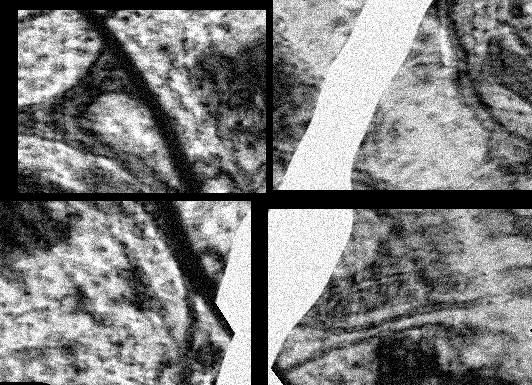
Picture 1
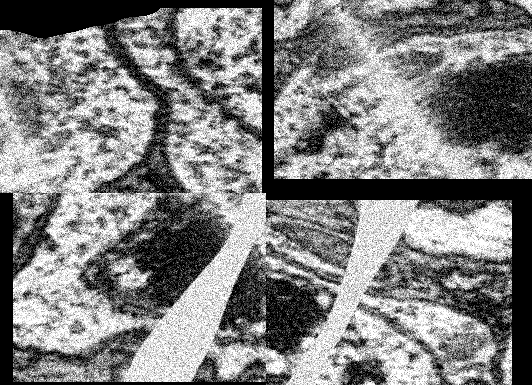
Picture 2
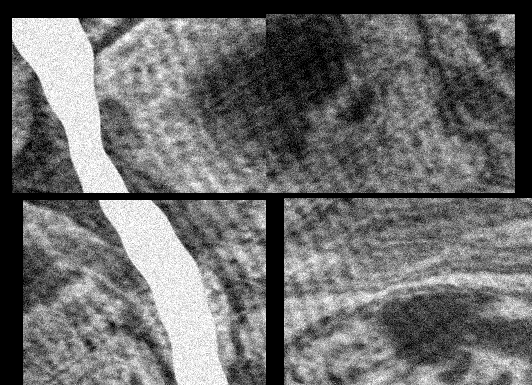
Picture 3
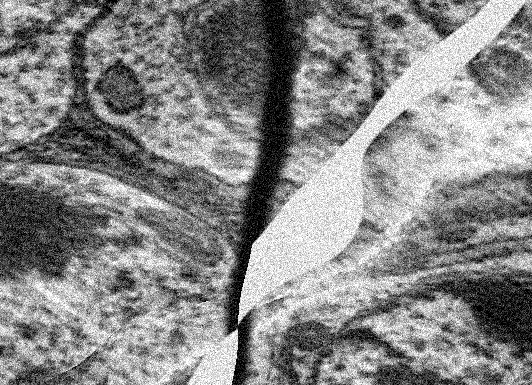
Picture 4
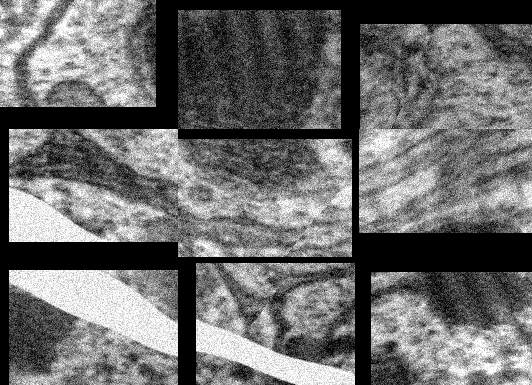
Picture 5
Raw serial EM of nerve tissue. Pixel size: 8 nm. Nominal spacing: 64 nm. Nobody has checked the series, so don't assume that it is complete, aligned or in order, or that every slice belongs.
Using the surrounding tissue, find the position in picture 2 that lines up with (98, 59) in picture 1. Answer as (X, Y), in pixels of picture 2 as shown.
(162, 150)

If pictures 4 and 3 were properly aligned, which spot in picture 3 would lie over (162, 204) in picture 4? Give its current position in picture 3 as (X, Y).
(106, 244)

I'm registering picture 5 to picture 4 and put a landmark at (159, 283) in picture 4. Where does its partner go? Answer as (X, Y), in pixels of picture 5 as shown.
(135, 360)

